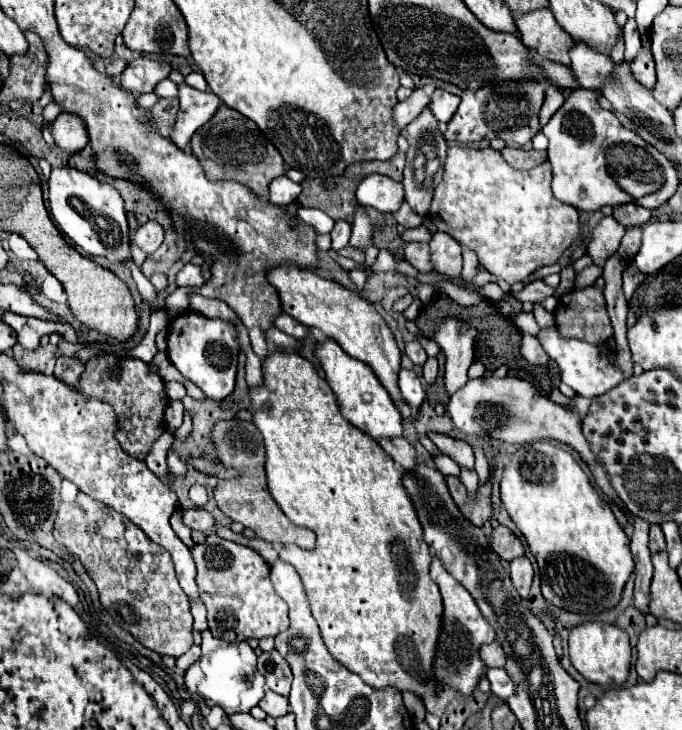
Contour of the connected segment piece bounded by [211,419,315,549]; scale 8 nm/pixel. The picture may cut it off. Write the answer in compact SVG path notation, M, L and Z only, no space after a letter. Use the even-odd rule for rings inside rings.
M231 419L231 421L219 421L213 429L211 435L217 451L217 459L237 471L241 471L239 479L227 479L219 481L217 491L215 491L215 501L219 509L233 521L243 523L247 529L253 529L257 537L269 543L295 543L303 549L313 549L315 547L315 533L305 527L293 525L285 513L279 509L275 499L271 497L267 489L267 479L265 479L265 445L261 433L255 429L253 423L241 421L241 419Z

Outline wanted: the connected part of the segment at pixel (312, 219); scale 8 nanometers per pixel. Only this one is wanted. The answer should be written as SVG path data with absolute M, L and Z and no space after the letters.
M299 207L299 209L297 209L297 217L299 217L303 223L311 225L317 233L331 233L331 229L333 229L333 225L335 225L335 221L333 221L327 213L323 213L323 211L319 211L319 209Z

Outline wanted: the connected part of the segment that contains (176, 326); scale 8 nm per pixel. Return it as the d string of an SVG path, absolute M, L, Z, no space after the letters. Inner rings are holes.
M189 311L171 321L171 333L167 337L167 355L185 379L193 381L199 389L203 389L207 397L221 401L229 397L235 389L237 355L239 355L239 345L235 339L237 333L229 323Z

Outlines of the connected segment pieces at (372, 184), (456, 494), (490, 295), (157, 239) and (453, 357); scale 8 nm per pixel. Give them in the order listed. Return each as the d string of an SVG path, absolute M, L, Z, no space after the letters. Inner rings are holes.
M369 175L361 181L357 189L357 199L361 205L375 207L381 213L395 213L403 203L403 185L385 177L385 175Z
M447 477L447 485L451 491L451 497L455 499L461 513L477 527L483 527L487 519L493 515L493 503L491 503L491 479L485 485L479 485L475 495L469 495L465 485L459 477Z
M487 283L485 287L475 289L475 291L485 293L485 297L487 297L487 299L491 299L491 301L499 301L499 299L503 299L503 297L505 297L505 291L503 291L499 285L495 285L495 283Z
M147 221L137 229L135 241L147 255L153 253L163 243L163 227L157 221Z
M453 317L445 319L435 333L435 343L445 351L445 391L451 397L457 389L467 383L467 369L473 363L473 341L477 331L471 329L467 321L457 321Z

